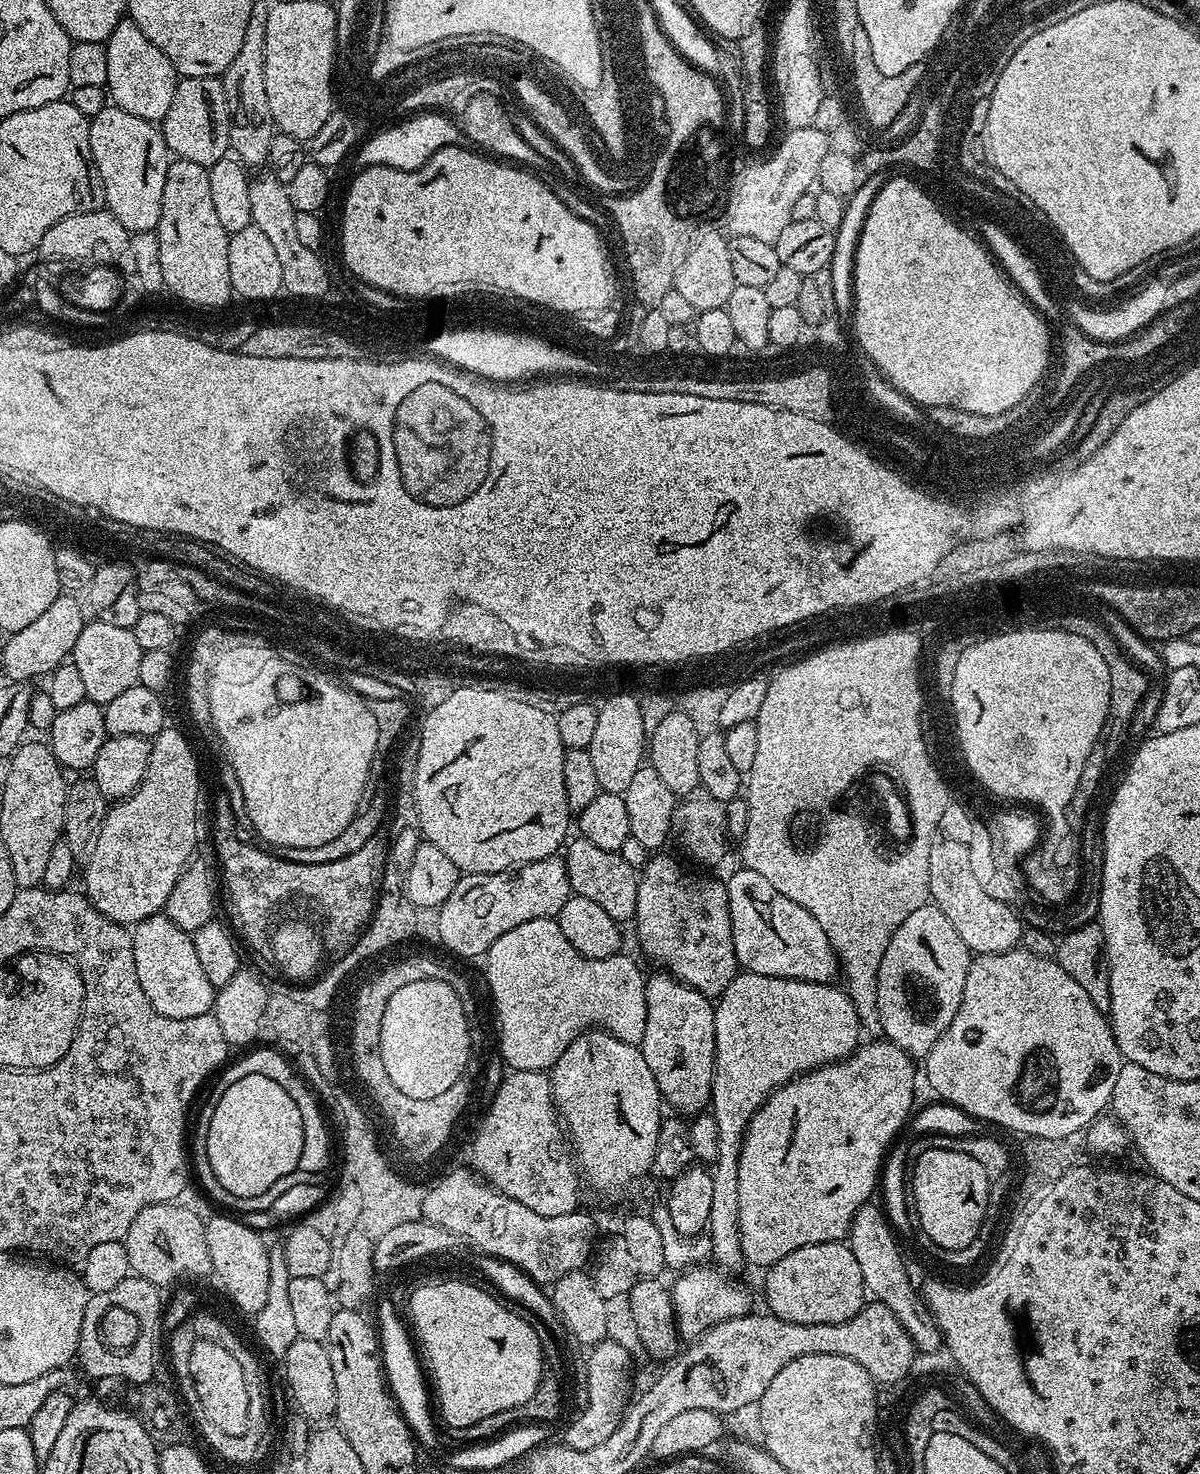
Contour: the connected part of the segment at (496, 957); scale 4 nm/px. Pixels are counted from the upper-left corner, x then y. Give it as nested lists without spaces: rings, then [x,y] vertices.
[[[534,918],[514,926],[514,930],[506,930],[482,960],[496,1003],[496,1020],[500,1023],[498,1055],[504,1064],[514,1072],[547,1073],[562,1058],[566,1046],[589,1030],[603,1030],[626,1044],[639,1046],[642,1034],[646,1034],[646,972],[624,955],[605,960],[578,955],[554,918]]]

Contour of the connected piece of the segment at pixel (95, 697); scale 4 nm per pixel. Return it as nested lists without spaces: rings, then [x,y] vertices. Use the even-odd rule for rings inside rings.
[[[93,619],[85,623],[82,634],[78,634],[78,642],[74,642],[70,662],[78,666],[78,674],[86,686],[88,699],[103,706],[114,702],[114,698],[126,694],[126,690],[138,683],[138,665],[144,654],[131,628],[109,626],[106,622]]]

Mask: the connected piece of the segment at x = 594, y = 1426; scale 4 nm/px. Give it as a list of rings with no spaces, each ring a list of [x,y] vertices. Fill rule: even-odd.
[[[605,1338],[589,1351],[591,1352],[586,1366],[586,1406],[584,1412],[567,1428],[562,1442],[572,1450],[583,1453],[602,1446],[621,1424],[625,1412],[632,1400],[632,1362],[627,1348]]]

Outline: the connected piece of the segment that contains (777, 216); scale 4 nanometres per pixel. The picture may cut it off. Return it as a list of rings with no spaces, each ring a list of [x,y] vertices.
[[[813,126],[806,129],[794,129],[785,136],[785,140],[777,146],[776,153],[769,160],[764,160],[761,164],[746,169],[744,177],[737,182],[736,189],[734,187],[731,189],[726,209],[726,221],[728,220],[729,228],[727,231],[732,236],[757,240],[763,244],[775,244],[778,236],[782,234],[782,230],[786,230],[786,226],[792,221],[794,202],[798,202],[798,198],[802,198],[802,194],[817,183],[816,175],[822,166],[822,158],[826,158],[826,154],[830,150],[829,133]]]

